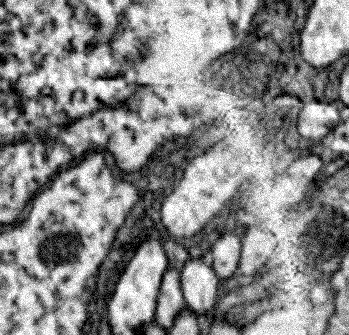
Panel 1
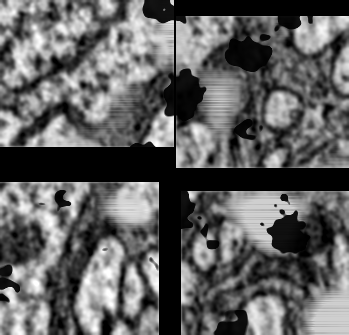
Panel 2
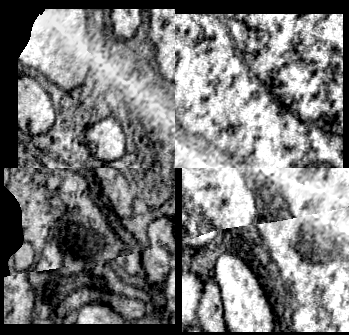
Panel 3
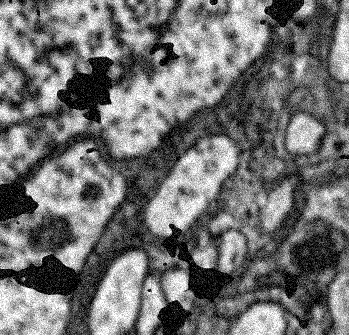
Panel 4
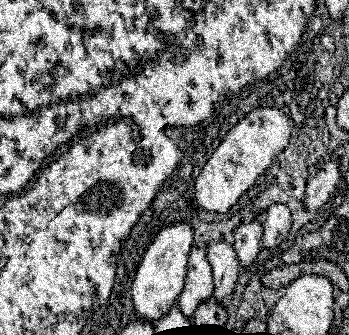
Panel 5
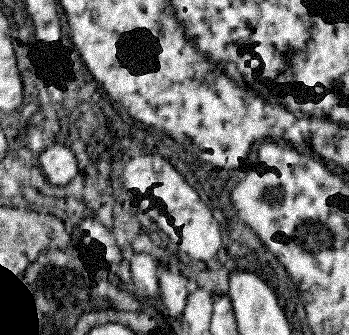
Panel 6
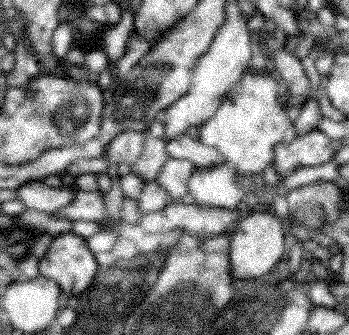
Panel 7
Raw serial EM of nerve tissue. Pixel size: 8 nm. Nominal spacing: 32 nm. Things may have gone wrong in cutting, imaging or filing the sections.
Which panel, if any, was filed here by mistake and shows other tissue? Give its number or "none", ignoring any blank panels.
7

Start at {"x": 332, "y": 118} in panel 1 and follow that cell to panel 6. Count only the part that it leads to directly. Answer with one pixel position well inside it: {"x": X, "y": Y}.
{"x": 59, "y": 165}

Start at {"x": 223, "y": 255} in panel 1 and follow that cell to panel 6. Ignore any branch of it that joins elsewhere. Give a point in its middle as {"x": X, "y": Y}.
{"x": 172, "y": 290}

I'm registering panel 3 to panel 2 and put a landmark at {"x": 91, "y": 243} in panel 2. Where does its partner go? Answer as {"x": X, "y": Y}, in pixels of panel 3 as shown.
{"x": 248, "y": 254}

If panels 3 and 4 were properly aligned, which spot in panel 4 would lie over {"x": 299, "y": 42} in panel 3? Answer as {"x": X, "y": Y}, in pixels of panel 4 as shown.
{"x": 105, "y": 15}

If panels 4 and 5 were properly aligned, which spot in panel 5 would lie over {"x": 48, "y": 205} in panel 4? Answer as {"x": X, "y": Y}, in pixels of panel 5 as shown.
{"x": 75, "y": 187}

